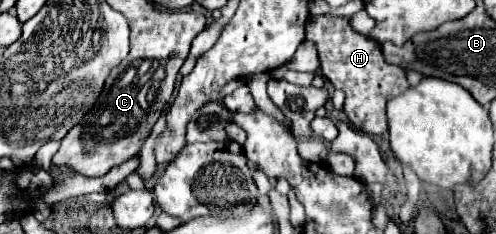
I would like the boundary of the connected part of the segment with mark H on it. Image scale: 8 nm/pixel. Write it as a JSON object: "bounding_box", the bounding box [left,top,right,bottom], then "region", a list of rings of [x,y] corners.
{"bounding_box":[306,16,408,134],"region":[[[311,16],[307,24],[306,40],[318,40],[322,74],[346,94],[344,112],[348,120],[364,134],[384,134],[388,130],[386,104],[394,96],[408,90],[408,80],[402,68],[384,60],[380,44],[368,36],[358,34],[346,16]]]}

